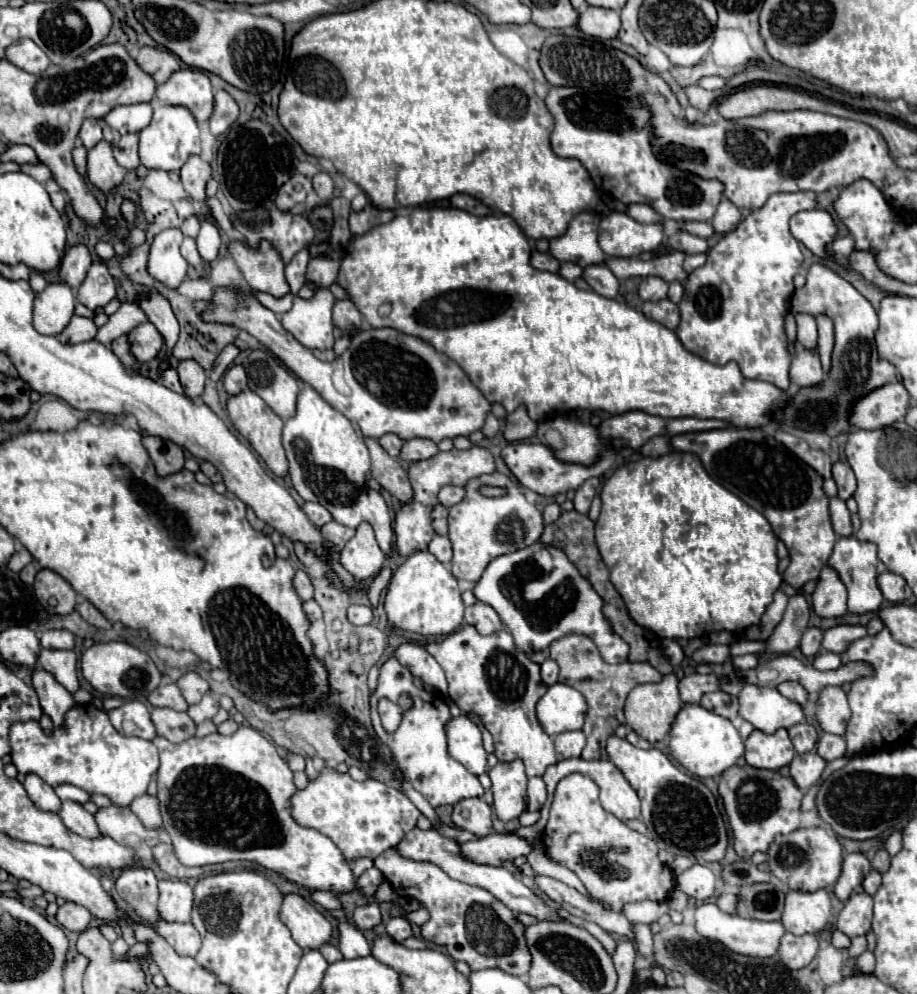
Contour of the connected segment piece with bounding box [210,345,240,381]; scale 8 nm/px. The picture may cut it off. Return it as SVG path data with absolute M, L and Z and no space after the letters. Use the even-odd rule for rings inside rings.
M228 345L228 347L218 355L218 359L216 359L216 363L214 363L212 371L210 371L210 377L212 377L214 381L218 381L218 379L224 375L224 371L232 365L232 361L238 357L238 353L240 353L240 349L238 349L236 345Z

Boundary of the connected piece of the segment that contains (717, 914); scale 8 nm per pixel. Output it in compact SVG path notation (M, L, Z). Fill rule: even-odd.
M712 901L698 905L694 911L694 917L696 917L696 931L702 937L714 939L714 941L722 943L724 947L728 947L730 951L740 953L740 955L750 955L750 957L772 957L772 955L776 955L776 951L780 947L780 937L786 933L784 925L780 921L742 919L738 915L730 915L730 913L720 911L718 905Z

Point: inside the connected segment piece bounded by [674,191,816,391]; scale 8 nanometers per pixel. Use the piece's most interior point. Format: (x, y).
(733, 309)

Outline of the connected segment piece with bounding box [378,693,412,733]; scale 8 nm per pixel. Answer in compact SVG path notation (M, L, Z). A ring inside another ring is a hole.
M404 693L396 703L388 701L388 699L380 699L378 703L378 713L380 713L380 719L382 719L382 725L388 733L396 731L396 727L400 725L400 719L406 711L412 709L412 699L408 693Z

